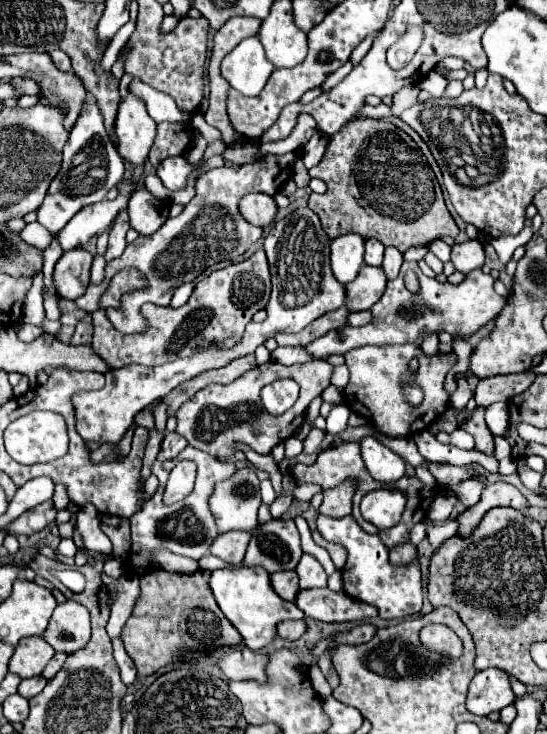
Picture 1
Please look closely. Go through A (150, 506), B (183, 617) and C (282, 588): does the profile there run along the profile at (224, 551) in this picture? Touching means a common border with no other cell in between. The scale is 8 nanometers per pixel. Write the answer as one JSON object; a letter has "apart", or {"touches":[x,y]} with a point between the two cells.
{"A":{"touches":[212,542]},"B":"apart","C":"apart"}

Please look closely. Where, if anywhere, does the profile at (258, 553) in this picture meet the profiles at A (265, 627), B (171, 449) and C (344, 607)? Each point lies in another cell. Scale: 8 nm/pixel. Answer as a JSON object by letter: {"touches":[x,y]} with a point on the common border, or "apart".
{"A":{"touches":[256,566]},"B":"apart","C":"apart"}

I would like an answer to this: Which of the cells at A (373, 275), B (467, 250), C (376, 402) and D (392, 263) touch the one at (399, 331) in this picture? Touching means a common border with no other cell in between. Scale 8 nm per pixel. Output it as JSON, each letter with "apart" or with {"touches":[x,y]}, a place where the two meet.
{"A":{"touches":[380,296]},"B":{"touches":[473,269]},"C":{"touches":[383,346]},"D":{"touches":[398,272]}}

